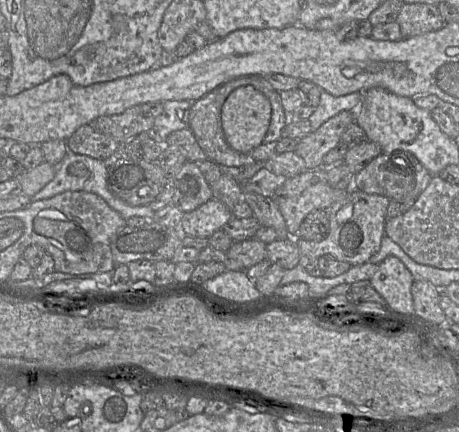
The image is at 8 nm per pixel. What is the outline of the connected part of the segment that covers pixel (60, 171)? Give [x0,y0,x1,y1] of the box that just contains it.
[30,152,155,220]

